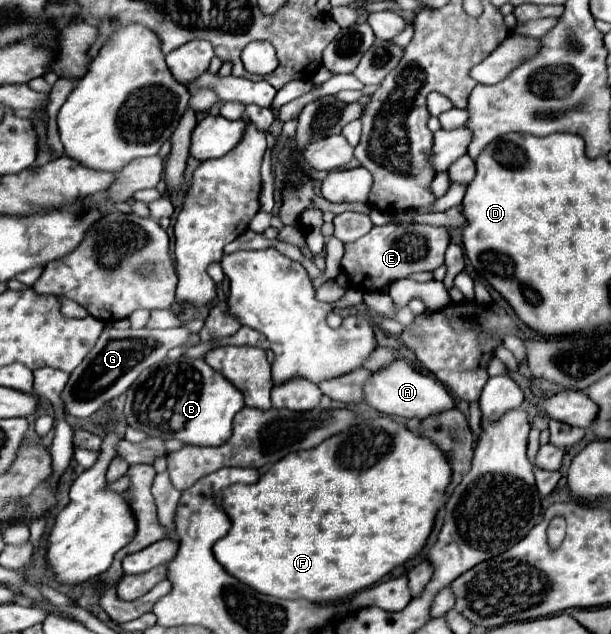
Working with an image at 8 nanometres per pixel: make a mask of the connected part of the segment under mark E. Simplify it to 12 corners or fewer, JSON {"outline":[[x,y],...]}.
{"outline":[[382,225],[342,257],[352,289],[382,291],[444,263],[446,227]]}

